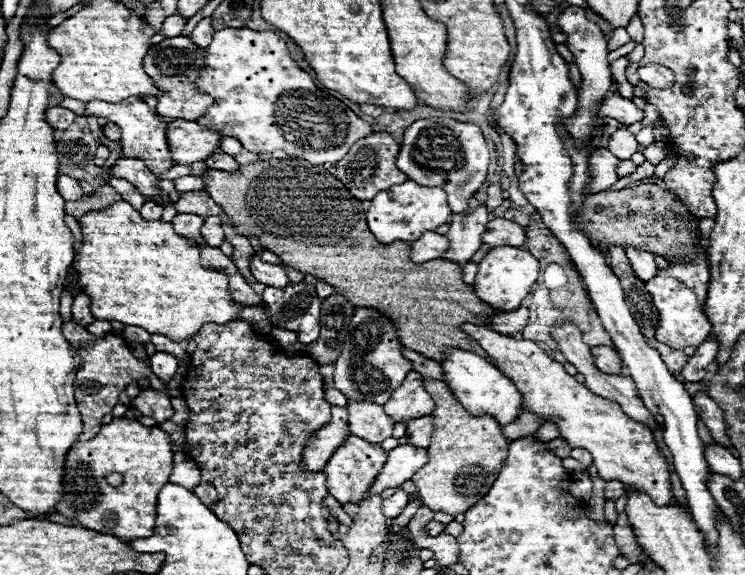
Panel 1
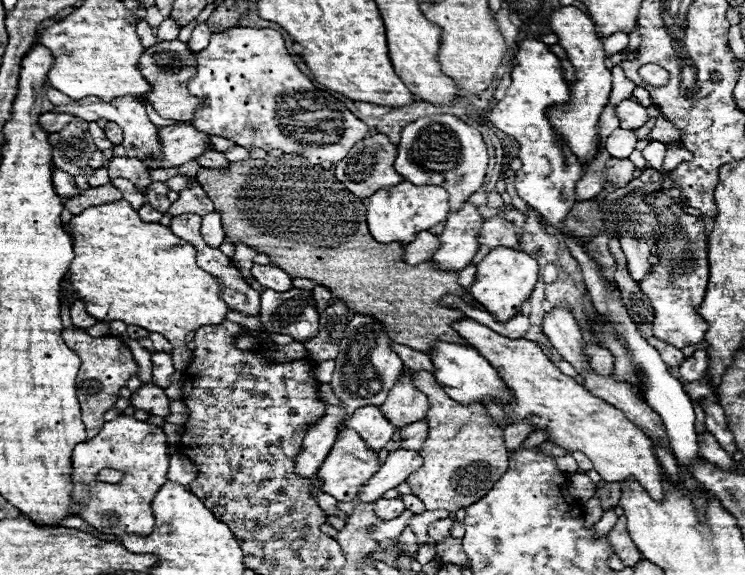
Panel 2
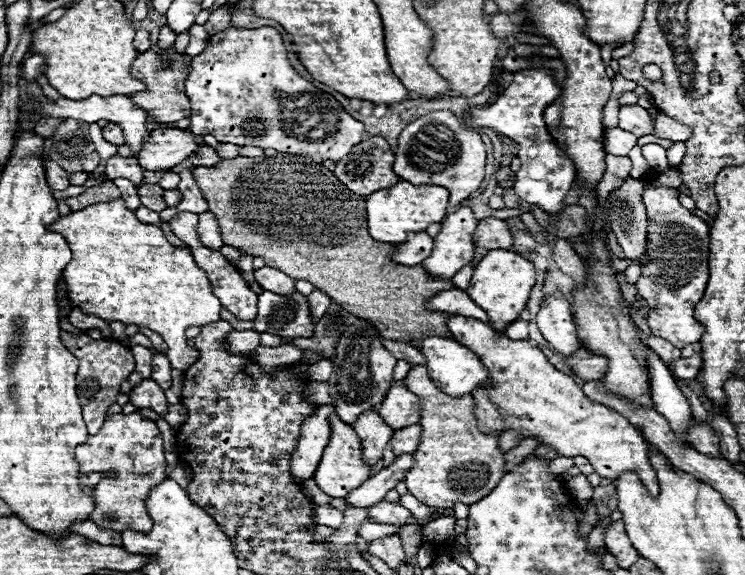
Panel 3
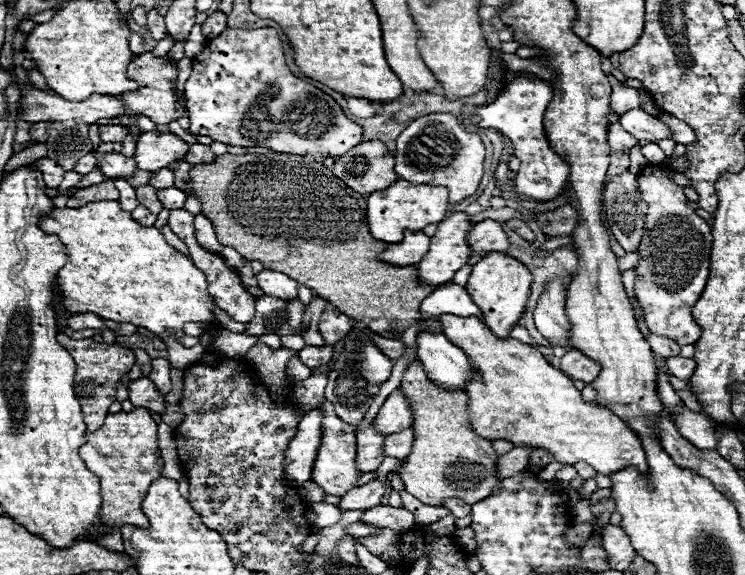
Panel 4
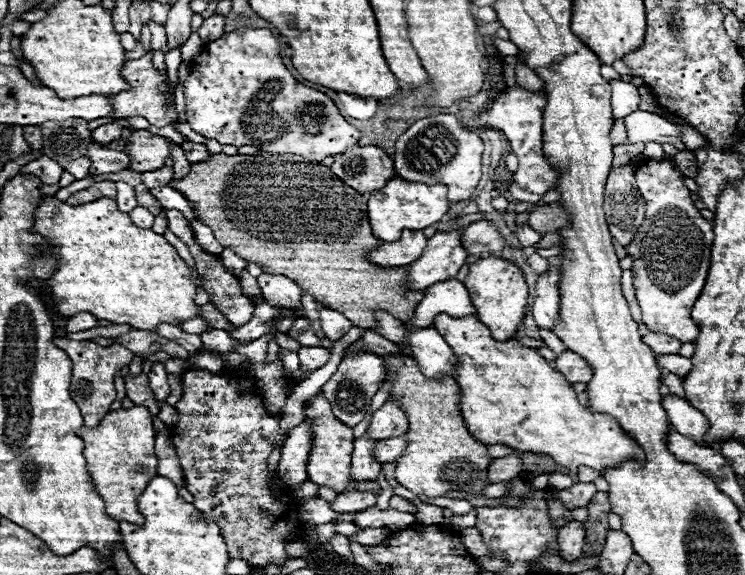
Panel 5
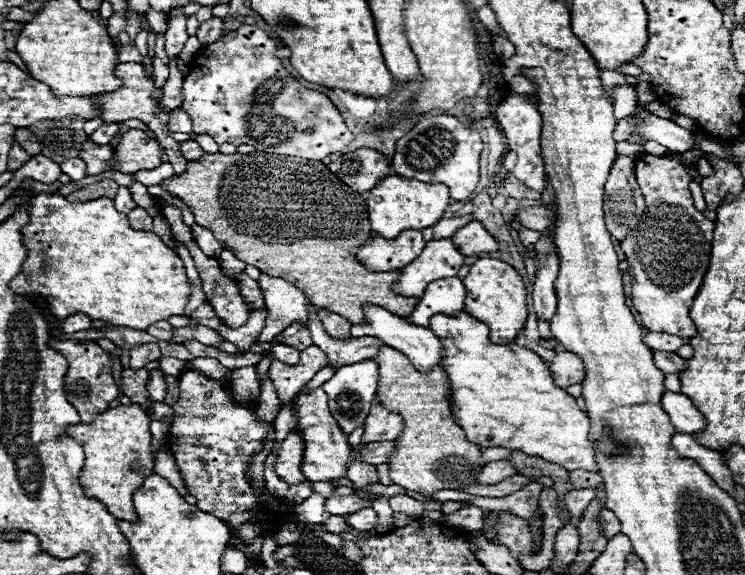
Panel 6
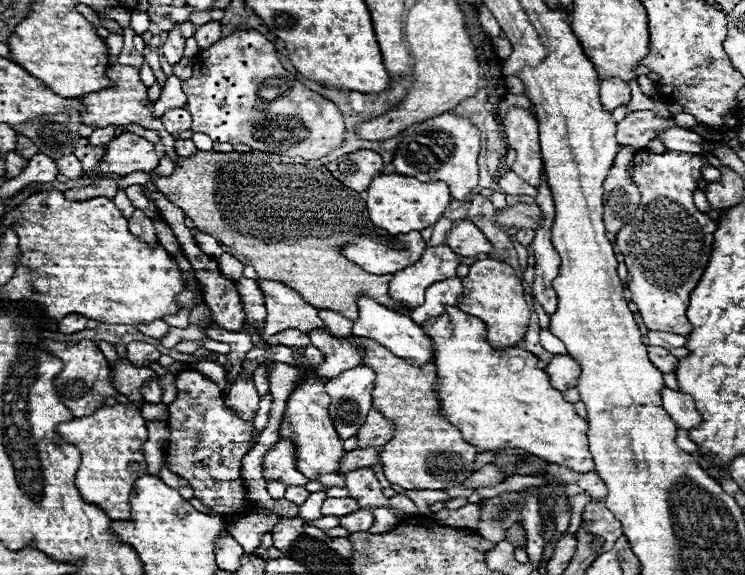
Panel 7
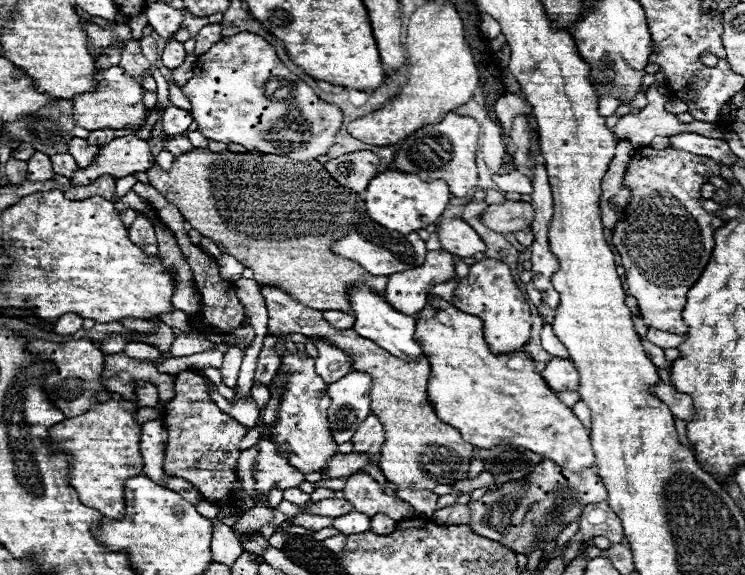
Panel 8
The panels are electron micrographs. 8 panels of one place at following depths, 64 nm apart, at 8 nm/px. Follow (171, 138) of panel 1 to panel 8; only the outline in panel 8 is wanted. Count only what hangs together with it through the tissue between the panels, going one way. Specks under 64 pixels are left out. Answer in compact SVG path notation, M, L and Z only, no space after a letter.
M122 136L114 138L106 146L100 148L100 154L94 158L90 168L80 168L74 172L72 182L74 184L88 184L104 174L114 178L124 178L134 172L146 172L156 164L152 150L146 140L140 140L138 136Z

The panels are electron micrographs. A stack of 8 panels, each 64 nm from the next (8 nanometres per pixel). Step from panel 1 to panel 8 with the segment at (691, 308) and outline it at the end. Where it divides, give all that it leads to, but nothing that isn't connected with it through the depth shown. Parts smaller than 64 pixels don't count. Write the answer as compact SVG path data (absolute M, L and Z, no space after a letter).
M650 146L636 148L626 170L624 182L632 190L632 200L626 216L612 230L612 244L622 256L628 292L638 300L642 320L648 328L672 334L688 332L688 326L682 320L686 292L702 276L710 260L714 230L726 222L698 204L700 188L708 182L708 174L712 172L720 174L720 168L712 158L672 148L654 150Z

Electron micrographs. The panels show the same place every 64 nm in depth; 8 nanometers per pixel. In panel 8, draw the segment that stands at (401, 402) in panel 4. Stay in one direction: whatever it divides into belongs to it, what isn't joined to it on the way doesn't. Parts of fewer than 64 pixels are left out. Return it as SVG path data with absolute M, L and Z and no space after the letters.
M370 414L362 424L360 428L356 430L356 434L352 436L352 442L354 442L354 452L368 452L372 454L372 460L378 462L378 454L382 450L382 444L384 444L384 426L382 422L378 420L378 416Z

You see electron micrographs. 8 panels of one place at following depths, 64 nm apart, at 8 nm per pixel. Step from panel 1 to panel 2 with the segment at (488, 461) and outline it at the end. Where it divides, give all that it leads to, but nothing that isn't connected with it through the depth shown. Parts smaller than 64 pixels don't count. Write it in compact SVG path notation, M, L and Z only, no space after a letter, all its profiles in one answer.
M416 372L412 376L414 386L430 400L430 410L426 414L430 432L420 450L424 464L410 474L406 482L410 484L412 494L418 496L428 510L456 512L460 508L468 508L486 496L508 468L508 450L504 446L502 428L490 420L484 406L462 406L446 396L444 388L430 372Z

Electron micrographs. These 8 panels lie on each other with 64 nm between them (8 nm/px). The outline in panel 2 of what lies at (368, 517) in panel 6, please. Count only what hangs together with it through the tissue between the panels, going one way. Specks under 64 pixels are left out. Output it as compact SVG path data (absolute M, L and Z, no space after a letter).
M402 496L392 498L392 500L380 498L380 500L376 502L376 514L378 514L382 520L394 520L394 518L398 518L404 510L406 510L406 508L404 508L404 502L402 502Z

